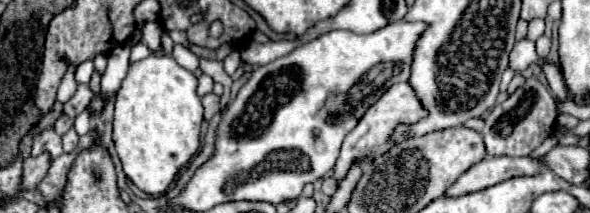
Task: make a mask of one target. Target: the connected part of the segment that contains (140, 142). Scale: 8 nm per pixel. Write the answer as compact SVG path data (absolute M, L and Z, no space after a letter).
M150 54L134 62L116 94L114 146L124 174L150 196L164 194L180 170L200 152L202 104L196 96L196 78L172 56Z

